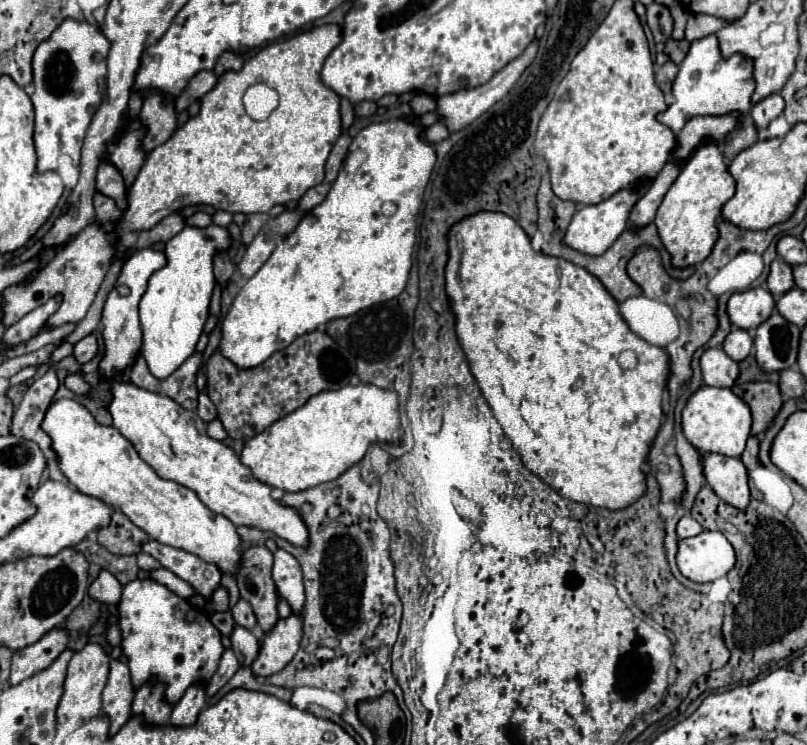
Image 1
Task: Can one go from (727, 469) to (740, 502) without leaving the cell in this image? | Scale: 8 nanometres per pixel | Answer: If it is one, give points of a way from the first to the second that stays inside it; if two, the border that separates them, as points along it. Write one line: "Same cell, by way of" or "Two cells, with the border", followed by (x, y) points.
Same cell, by way of (738, 500)

